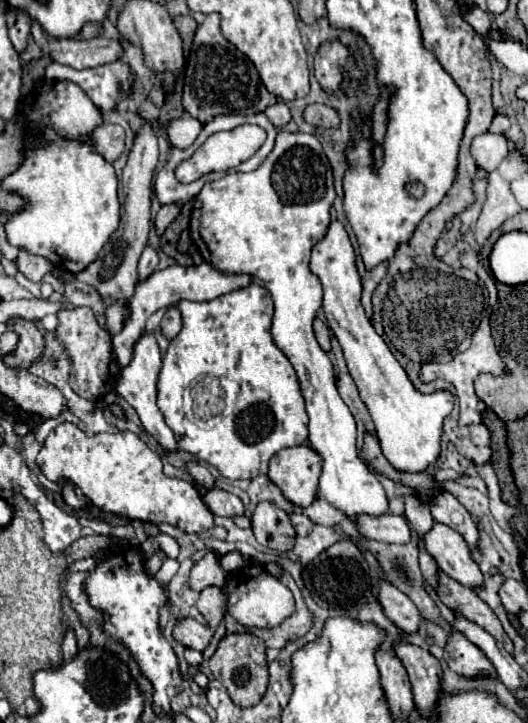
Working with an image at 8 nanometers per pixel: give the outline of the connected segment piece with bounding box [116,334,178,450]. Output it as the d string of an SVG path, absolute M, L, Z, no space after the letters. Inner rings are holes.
M142 334L136 344L134 344L134 354L132 354L132 360L128 362L128 366L122 368L122 374L120 374L120 380L116 384L116 392L138 412L140 416L140 422L142 426L158 440L158 444L166 450L176 450L176 440L174 440L174 432L168 428L166 420L164 420L164 414L160 412L158 404L156 404L156 376L158 376L158 370L162 366L162 354L160 354L160 348L158 348L158 342L156 342L156 336L154 334Z

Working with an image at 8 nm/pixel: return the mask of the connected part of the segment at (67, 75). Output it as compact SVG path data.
M117 60L112 64L86 68L86 70L74 70L70 66L52 62L46 68L46 78L48 80L70 80L78 84L100 110L110 110L132 93L134 76L128 64Z

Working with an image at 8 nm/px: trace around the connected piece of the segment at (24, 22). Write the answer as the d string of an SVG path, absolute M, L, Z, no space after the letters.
M18 12L16 24L10 28L10 40L18 52L22 52L26 48L26 38L30 34L30 22L32 22L32 18L26 12Z

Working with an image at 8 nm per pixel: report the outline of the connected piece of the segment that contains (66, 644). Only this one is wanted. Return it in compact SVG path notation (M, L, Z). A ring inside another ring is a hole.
M66 632L66 638L64 638L64 642L62 642L62 652L64 652L64 662L74 660L74 656L78 654L76 640L74 640L74 634L72 634L72 632Z

